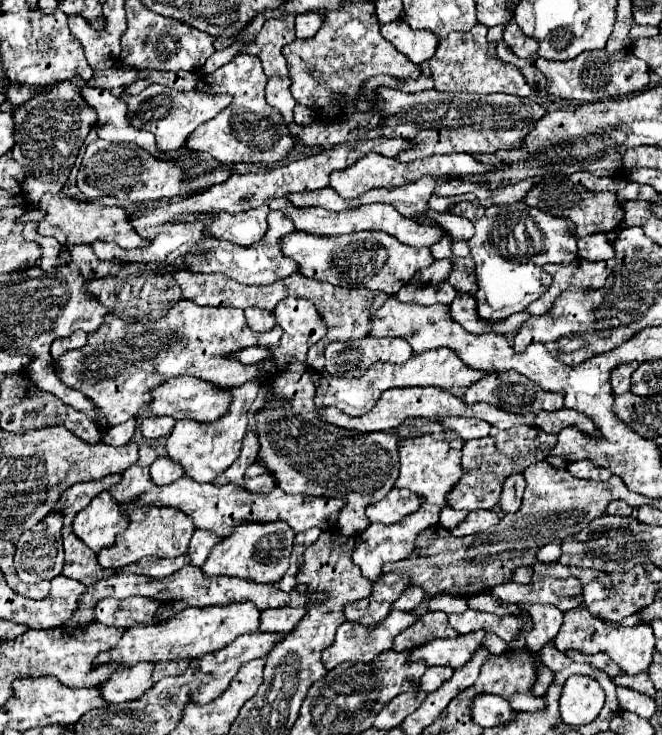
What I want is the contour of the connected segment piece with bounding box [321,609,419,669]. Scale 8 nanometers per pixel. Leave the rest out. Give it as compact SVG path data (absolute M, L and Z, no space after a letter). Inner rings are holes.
M393 609L383 621L379 621L379 623L375 623L375 625L361 625L361 623L345 621L343 625L339 625L333 645L329 645L329 647L321 653L321 661L323 661L325 669L333 669L335 665L345 663L345 661L363 661L363 663L369 663L369 661L373 661L373 657L379 655L381 651L391 649L393 635L397 635L399 631L403 631L405 627L409 627L411 623L415 623L417 619L419 619L417 615L401 613L401 611Z

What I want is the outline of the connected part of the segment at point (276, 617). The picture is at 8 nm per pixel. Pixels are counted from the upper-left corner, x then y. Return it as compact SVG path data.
M279 607L279 609L265 609L261 613L261 631L281 631L281 637L285 639L295 625L303 619L305 609L291 609L291 607Z

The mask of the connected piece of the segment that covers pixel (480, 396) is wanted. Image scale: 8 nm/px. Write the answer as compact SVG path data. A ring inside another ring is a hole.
M503 371L503 373L491 373L487 377L483 377L481 381L469 385L461 397L463 403L491 403L495 407L501 407L503 411L511 411L511 413L529 413L529 411L557 411L563 407L563 399L561 395L553 395L547 391L541 391L541 387L537 387L535 383L531 383L529 379L525 379L521 373L517 371Z

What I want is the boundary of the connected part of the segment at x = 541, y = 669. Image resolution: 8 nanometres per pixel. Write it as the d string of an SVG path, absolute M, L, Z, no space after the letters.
M533 653L533 671L535 671L535 685L531 687L531 695L537 695L537 697L543 697L545 691L549 689L549 685L553 683L553 671L549 667L543 665L543 661L539 659L539 653Z

